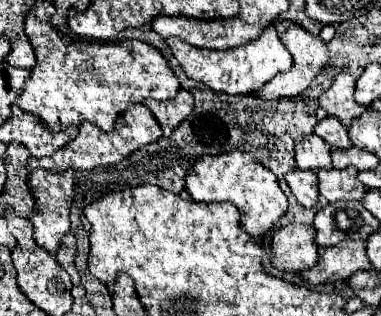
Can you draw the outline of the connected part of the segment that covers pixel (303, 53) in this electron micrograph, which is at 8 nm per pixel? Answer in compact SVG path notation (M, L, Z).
M274 21L274 27L280 35L280 39L284 41L284 45L288 47L288 51L294 57L294 65L290 71L286 71L284 75L276 75L276 79L270 79L256 95L260 95L262 99L280 99L280 97L296 97L300 93L304 93L310 85L310 81L326 67L326 63L330 61L330 51L328 51L328 43L320 39L320 35L312 35L308 33L302 25L294 23L294 21Z

